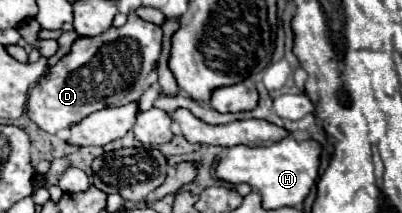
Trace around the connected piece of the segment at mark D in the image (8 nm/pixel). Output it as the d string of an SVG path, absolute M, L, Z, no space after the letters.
M129 16L129 20L127 20L121 28L111 26L107 32L103 32L103 34L99 34L99 36L77 38L77 40L73 42L73 46L71 46L71 52L65 54L55 66L51 66L51 68L39 78L37 86L29 92L29 102L27 102L27 114L29 114L29 118L31 118L41 130L53 134L53 132L57 132L57 130L71 128L73 124L79 124L83 118L87 118L89 114L93 114L93 112L97 112L97 110L101 110L101 108L107 108L107 106L123 106L123 104L127 104L127 102L131 102L131 100L139 100L141 94L151 86L151 82L153 82L153 78L155 78L155 66L157 66L157 58L159 58L159 52L161 52L161 36L163 36L161 26L151 24L151 22L145 22L145 20L141 20L139 16Z

